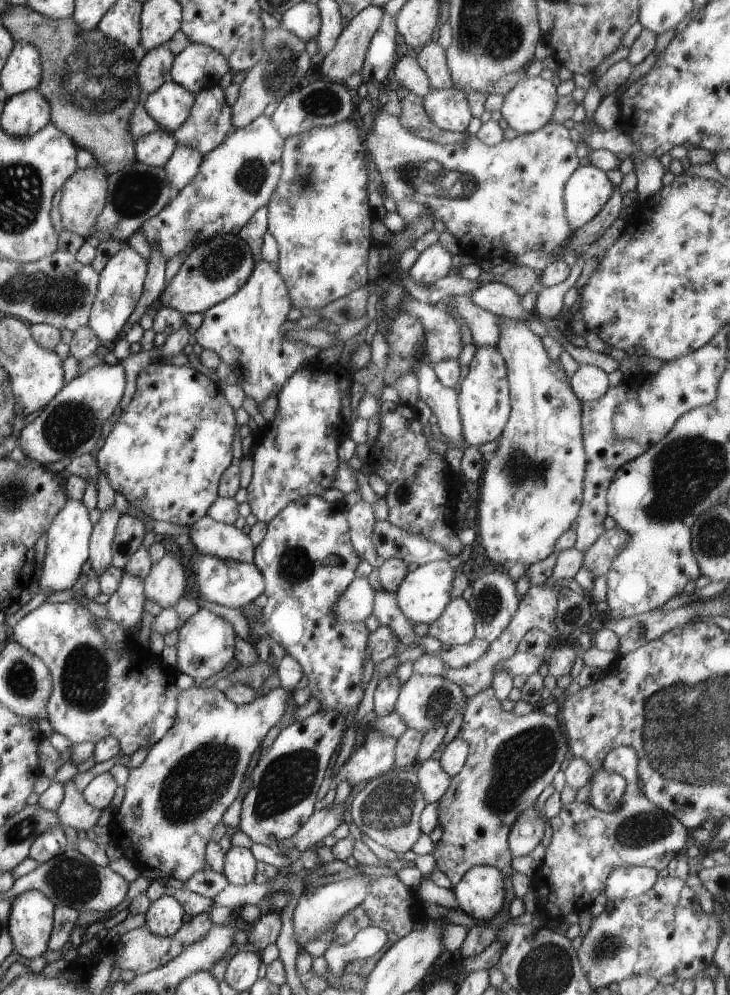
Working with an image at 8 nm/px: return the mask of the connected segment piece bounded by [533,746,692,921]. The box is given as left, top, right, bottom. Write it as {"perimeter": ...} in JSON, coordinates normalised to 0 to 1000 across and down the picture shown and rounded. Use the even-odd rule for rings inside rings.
{"perimeter":[[[858,750],[841,752],[827,762],[827,770],[840,776],[848,777],[858,785],[856,798],[849,804],[847,814],[838,817],[819,815],[816,812],[797,806],[784,806],[770,810],[767,817],[752,824],[759,835],[756,844],[749,852],[748,860],[741,866],[732,887],[732,898],[736,904],[736,916],[748,923],[760,923],[762,926],[773,926],[775,921],[784,918],[795,920],[807,914],[815,904],[829,893],[834,879],[848,871],[885,870],[899,874],[910,873],[915,867],[932,859],[936,852],[948,847],[947,835],[942,835],[921,818],[900,812],[881,798],[877,790],[873,772],[875,763],[873,757]]]}

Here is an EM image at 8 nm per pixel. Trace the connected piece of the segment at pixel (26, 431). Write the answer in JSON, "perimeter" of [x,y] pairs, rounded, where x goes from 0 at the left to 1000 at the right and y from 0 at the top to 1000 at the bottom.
{"perimeter":[[[142,364],[89,386],[47,424],[27,429],[29,455],[41,463],[63,469],[79,462],[110,459],[136,449],[141,443],[141,425],[156,419],[158,410],[168,400],[173,384],[173,376],[163,364],[158,368],[148,368]]]}

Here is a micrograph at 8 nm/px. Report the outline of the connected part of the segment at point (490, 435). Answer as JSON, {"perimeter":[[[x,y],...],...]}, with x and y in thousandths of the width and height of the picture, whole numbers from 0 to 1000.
{"perimeter":[[[655,349],[645,362],[644,374],[630,386],[627,398],[629,416],[634,429],[634,440],[644,447],[655,449],[682,441],[700,416],[696,374],[692,363],[679,349]]]}

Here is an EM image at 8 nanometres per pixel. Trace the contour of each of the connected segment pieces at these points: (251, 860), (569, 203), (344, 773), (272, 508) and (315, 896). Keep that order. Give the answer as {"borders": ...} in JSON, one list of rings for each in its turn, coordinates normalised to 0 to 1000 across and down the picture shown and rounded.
{"borders":[[[[318,851],[308,858],[305,878],[314,888],[334,890],[349,884],[351,862],[344,852]]],[[[795,167],[773,191],[774,217],[781,228],[792,232],[811,222],[830,206],[840,187],[822,169]]],[[[515,736],[501,737],[499,748],[473,766],[455,790],[470,784],[479,790],[496,784],[508,785],[541,771],[542,743],[519,740]]],[[[422,365],[416,370],[403,374],[379,397],[381,415],[375,423],[367,424],[364,430],[352,435],[355,448],[342,458],[348,463],[348,476],[338,490],[338,505],[353,524],[364,527],[397,505],[421,497],[441,499],[447,492],[455,489],[467,466],[462,451],[473,438],[475,424],[467,416],[466,408],[468,399],[479,394],[484,378],[479,373],[467,369],[444,376],[429,376],[427,368],[423,367]]],[[[488,880],[467,886],[458,886],[444,891],[419,890],[400,921],[403,942],[408,950],[422,950],[433,946],[437,938],[447,938],[456,930],[460,930],[479,915],[495,909],[505,895],[505,883],[503,880]]]]}

